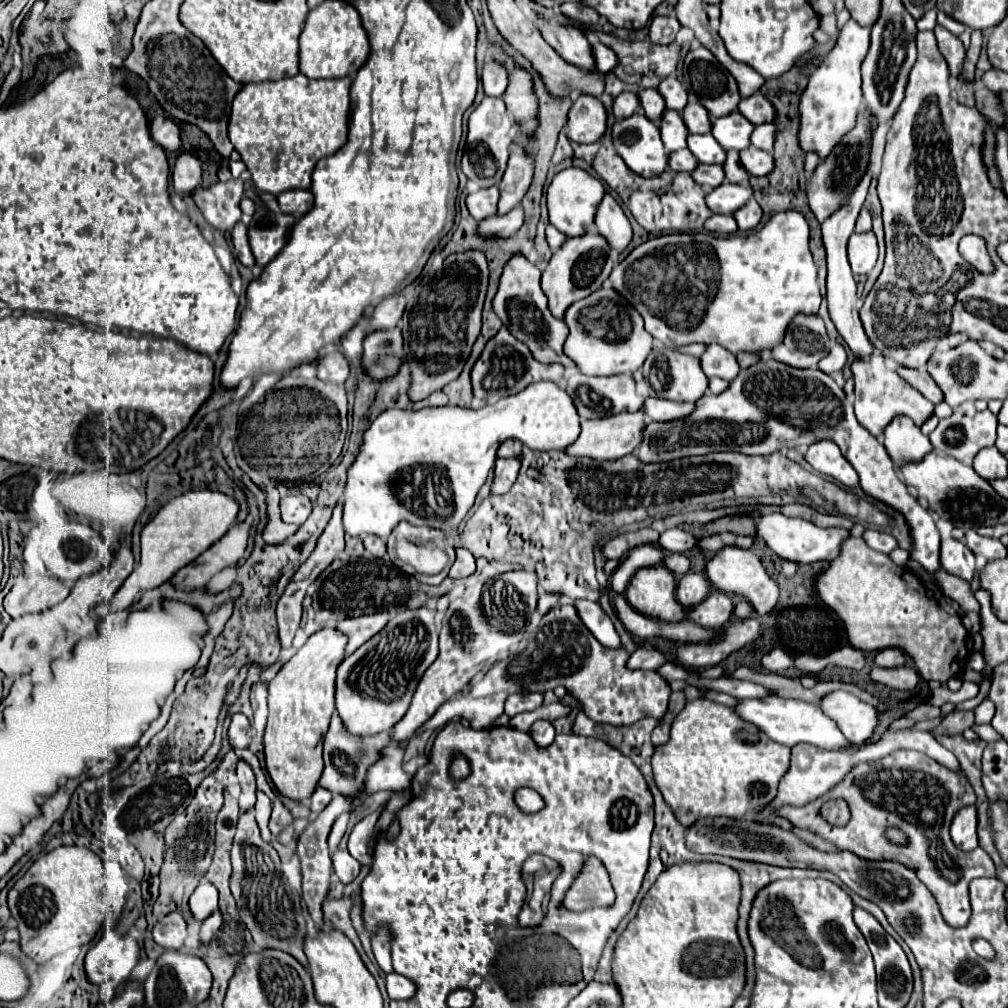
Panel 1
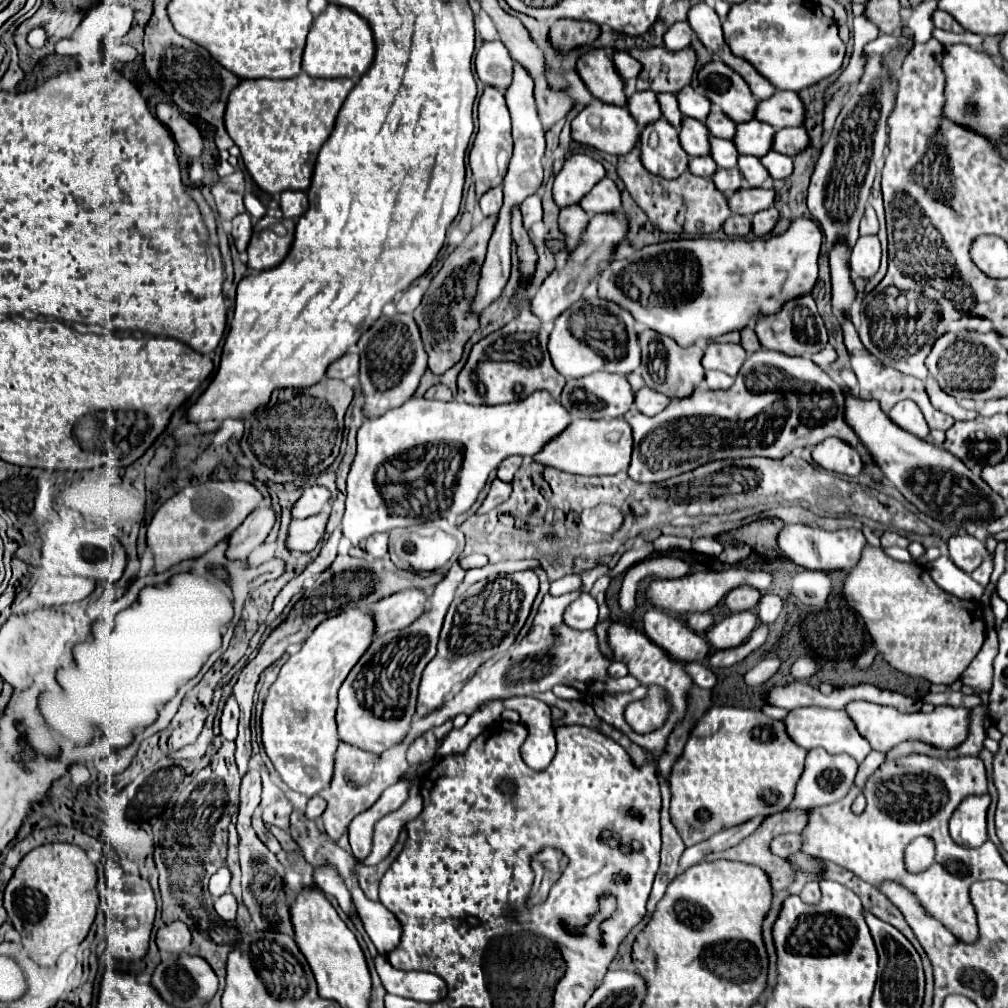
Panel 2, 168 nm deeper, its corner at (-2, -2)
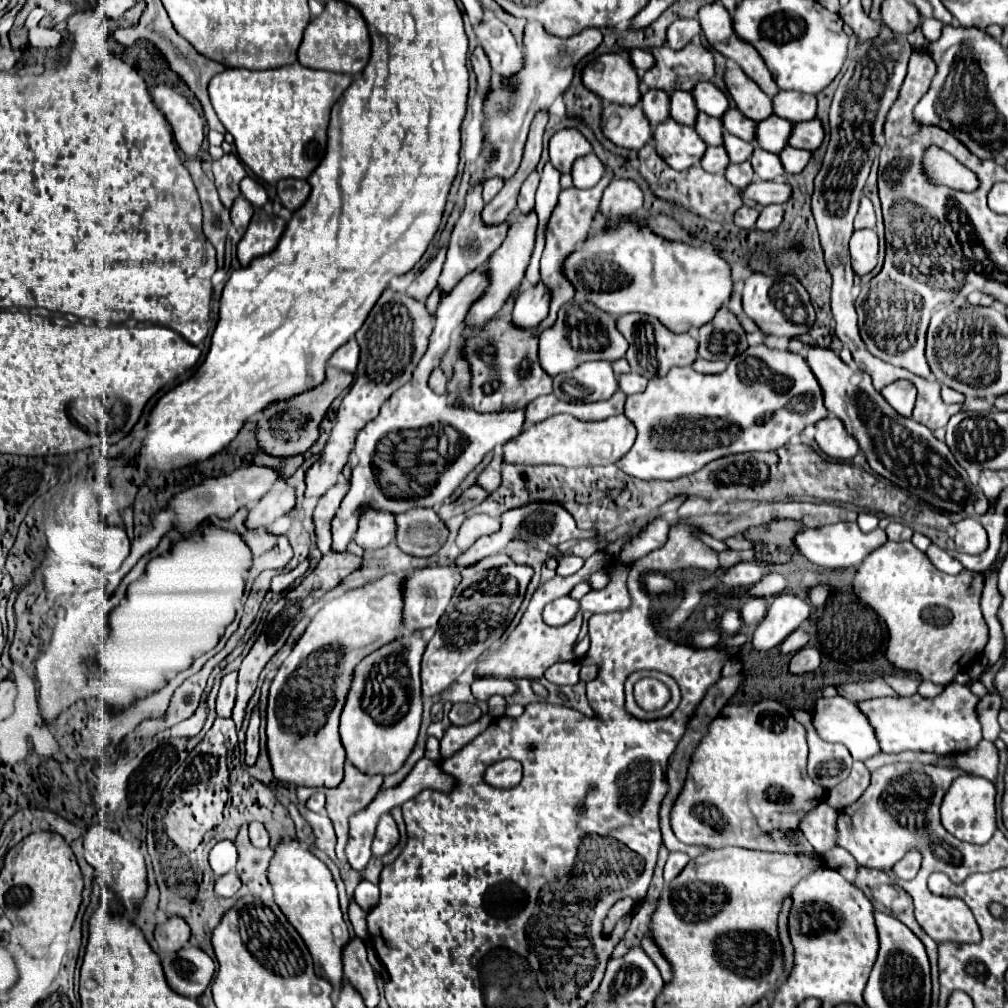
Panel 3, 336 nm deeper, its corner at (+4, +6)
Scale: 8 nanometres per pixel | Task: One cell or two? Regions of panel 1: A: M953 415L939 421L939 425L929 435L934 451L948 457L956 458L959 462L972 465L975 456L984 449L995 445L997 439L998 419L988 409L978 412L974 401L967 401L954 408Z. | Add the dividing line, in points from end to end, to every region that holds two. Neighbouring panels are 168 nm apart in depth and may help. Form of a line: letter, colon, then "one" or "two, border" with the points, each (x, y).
A: one

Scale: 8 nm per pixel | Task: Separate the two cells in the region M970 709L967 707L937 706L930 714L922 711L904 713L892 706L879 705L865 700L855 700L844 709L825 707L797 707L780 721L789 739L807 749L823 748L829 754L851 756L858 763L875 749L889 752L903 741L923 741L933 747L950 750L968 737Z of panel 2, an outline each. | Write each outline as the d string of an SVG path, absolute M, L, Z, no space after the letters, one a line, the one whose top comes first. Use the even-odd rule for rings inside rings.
M855 700L845 705L847 715L855 728L869 741L872 749L889 752L903 741L923 741L933 747L950 750L959 746L968 737L970 709L967 707L937 706L930 714L922 711L904 713L892 706L879 705L865 700Z
M797 707L780 721L784 724L789 739L797 746L807 749L823 748L829 754L843 754L851 756L858 763L863 762L872 751L869 741L855 728L855 724L844 709L830 709L825 707Z

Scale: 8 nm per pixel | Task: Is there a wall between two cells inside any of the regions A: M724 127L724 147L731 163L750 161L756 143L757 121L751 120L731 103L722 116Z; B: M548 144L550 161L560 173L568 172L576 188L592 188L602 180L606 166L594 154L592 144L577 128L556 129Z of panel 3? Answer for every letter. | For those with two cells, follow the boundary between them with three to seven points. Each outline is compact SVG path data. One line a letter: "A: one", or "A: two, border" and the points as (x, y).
A: two, border (724, 131), (728, 131), (754, 144)
B: two, border (592, 151), (580, 155), (570, 168), (570, 173)

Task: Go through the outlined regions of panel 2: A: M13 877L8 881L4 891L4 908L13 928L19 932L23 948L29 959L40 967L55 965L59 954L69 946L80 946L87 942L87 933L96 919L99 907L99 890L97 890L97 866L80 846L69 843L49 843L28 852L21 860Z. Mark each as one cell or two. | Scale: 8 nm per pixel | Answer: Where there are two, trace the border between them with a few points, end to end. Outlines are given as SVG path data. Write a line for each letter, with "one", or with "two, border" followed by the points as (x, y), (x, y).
A: one

